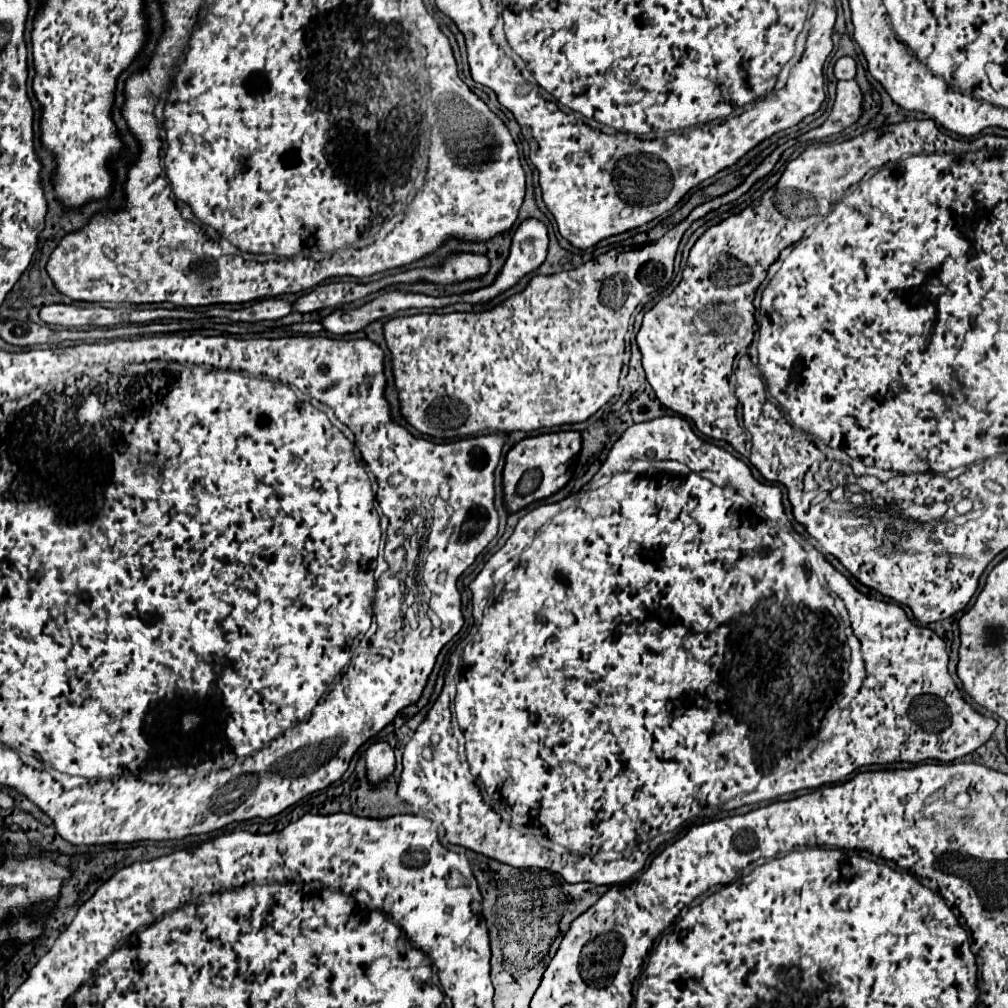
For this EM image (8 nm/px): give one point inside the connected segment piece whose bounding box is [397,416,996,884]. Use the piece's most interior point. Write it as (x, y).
(611, 694)

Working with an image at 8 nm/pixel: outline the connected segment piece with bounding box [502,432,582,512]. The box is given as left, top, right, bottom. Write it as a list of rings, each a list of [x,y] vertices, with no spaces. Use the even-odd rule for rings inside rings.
[[[550,432],[550,434],[528,436],[528,438],[520,440],[520,442],[506,454],[506,464],[504,464],[504,472],[502,472],[504,504],[506,504],[512,512],[516,512],[516,510],[522,510],[522,508],[530,506],[532,502],[544,500],[544,498],[548,498],[550,494],[558,492],[558,490],[568,482],[568,478],[564,478],[564,476],[566,476],[566,470],[568,470],[572,458],[580,452],[580,446],[582,446],[580,432]],[[534,468],[538,468],[538,470],[542,472],[542,482],[540,482],[540,486],[536,488],[536,492],[528,494],[528,496],[516,496],[516,484],[518,484],[518,480],[524,476],[524,472],[534,470]]]

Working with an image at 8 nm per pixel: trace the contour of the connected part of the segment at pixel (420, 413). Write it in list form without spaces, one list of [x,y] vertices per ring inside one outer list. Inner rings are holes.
[[[848,80],[848,82],[838,82],[836,84],[836,98],[834,98],[834,106],[830,110],[830,116],[826,118],[826,122],[818,128],[814,128],[809,132],[803,134],[799,138],[789,139],[784,144],[779,145],[775,151],[766,157],[766,160],[762,164],[758,164],[752,174],[740,184],[736,186],[734,190],[718,196],[718,198],[712,198],[700,206],[696,206],[688,218],[684,218],[680,224],[676,224],[672,230],[668,230],[660,240],[656,242],[650,242],[650,244],[644,244],[644,246],[618,246],[618,248],[612,248],[604,254],[600,254],[598,258],[590,260],[590,262],[584,262],[580,264],[578,268],[572,268],[572,270],[562,270],[558,274],[550,274],[550,276],[542,276],[542,274],[536,274],[532,276],[532,280],[526,284],[526,288],[518,294],[512,294],[508,296],[506,300],[502,300],[500,304],[496,304],[494,308],[490,310],[482,310],[482,312],[452,312],[452,314],[416,314],[416,316],[398,316],[398,318],[390,318],[386,324],[384,324],[384,340],[386,340],[386,346],[388,350],[392,352],[392,374],[394,374],[394,384],[396,384],[396,390],[398,390],[398,398],[400,398],[400,412],[404,416],[404,420],[408,424],[412,424],[418,432],[430,436],[430,438],[438,438],[438,440],[444,440],[444,438],[454,438],[454,436],[476,436],[478,432],[514,432],[514,430],[524,430],[524,432],[532,432],[532,430],[538,430],[538,428],[556,428],[556,426],[566,426],[566,424],[578,424],[578,422],[584,422],[588,420],[592,414],[596,414],[606,402],[610,402],[610,398],[616,394],[618,390],[618,378],[620,378],[620,368],[622,368],[622,360],[624,360],[624,336],[626,336],[626,330],[628,330],[628,322],[630,322],[630,316],[634,312],[634,308],[640,304],[640,300],[644,296],[648,296],[650,292],[666,286],[672,278],[672,268],[674,268],[674,254],[678,250],[678,244],[680,244],[680,238],[682,234],[686,232],[686,228],[698,220],[700,216],[704,216],[706,212],[714,211],[723,205],[729,205],[736,202],[758,178],[766,176],[775,164],[780,159],[781,155],[791,146],[801,141],[821,141],[830,136],[830,134],[836,134],[840,132],[842,128],[850,126],[852,122],[858,120],[862,112],[862,92],[856,84],[856,80]],[[618,274],[624,274],[622,280],[626,284],[626,294],[620,294],[620,276]]]

